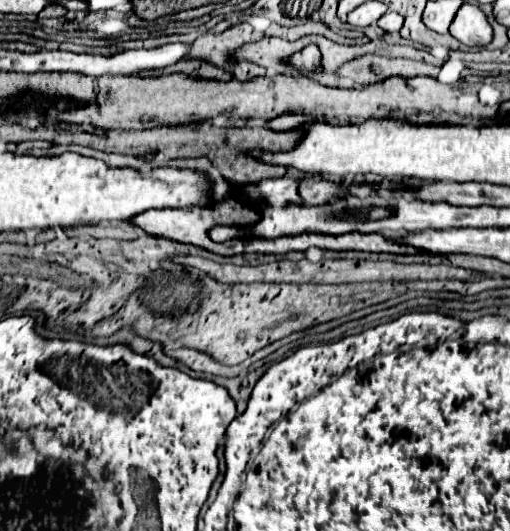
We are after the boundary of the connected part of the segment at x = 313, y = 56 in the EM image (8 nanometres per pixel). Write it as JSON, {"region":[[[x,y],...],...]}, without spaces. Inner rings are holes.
{"region":[[[309,45],[309,47],[305,47],[301,53],[293,55],[293,57],[291,57],[291,63],[293,63],[295,67],[299,67],[299,69],[313,71],[313,69],[319,67],[319,59],[321,59],[321,55],[319,55],[317,45]]]}

